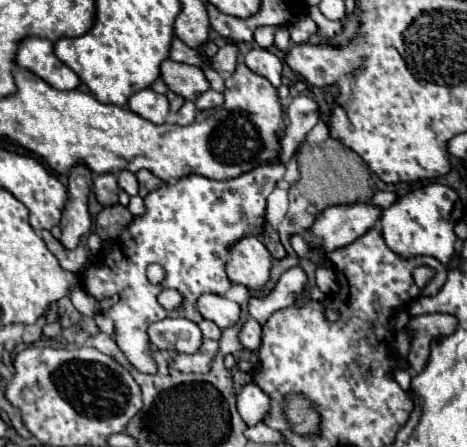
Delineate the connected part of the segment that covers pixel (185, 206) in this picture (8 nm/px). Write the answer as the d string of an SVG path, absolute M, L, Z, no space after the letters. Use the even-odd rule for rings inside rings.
M304 95L292 99L286 115L288 125L278 133L280 155L276 161L260 163L258 167L228 181L188 175L174 183L164 183L158 191L152 191L144 199L146 215L132 219L132 223L122 231L120 239L106 245L104 253L100 255L100 267L82 273L86 291L90 291L96 299L110 297L112 293L120 295L120 301L102 313L114 321L116 343L136 369L144 373L156 373L146 335L150 323L174 315L198 323L202 315L196 311L196 299L202 293L224 295L228 291L230 285L226 285L224 271L228 247L238 237L262 233L266 221L266 197L274 189L276 181L282 179L286 165L298 151L300 143L320 121L318 103ZM150 263L160 263L166 269L166 279L160 285L152 285L146 279L146 267ZM164 289L176 289L182 293L184 301L176 311L168 311L158 303L156 297Z

